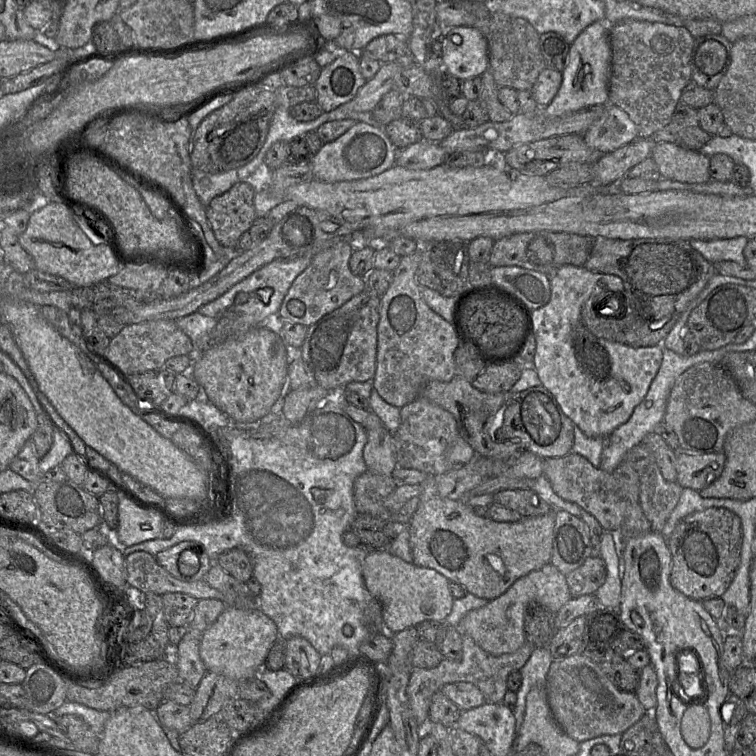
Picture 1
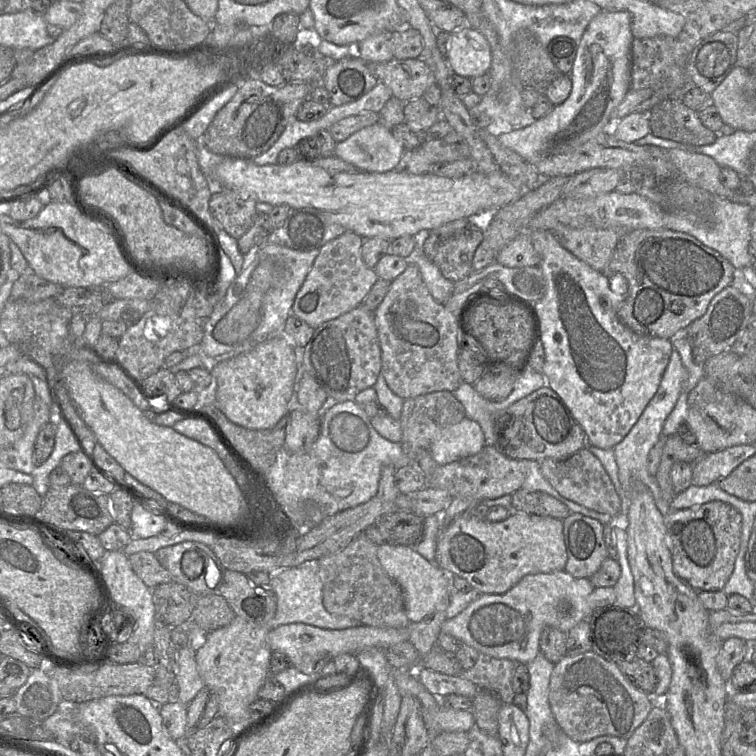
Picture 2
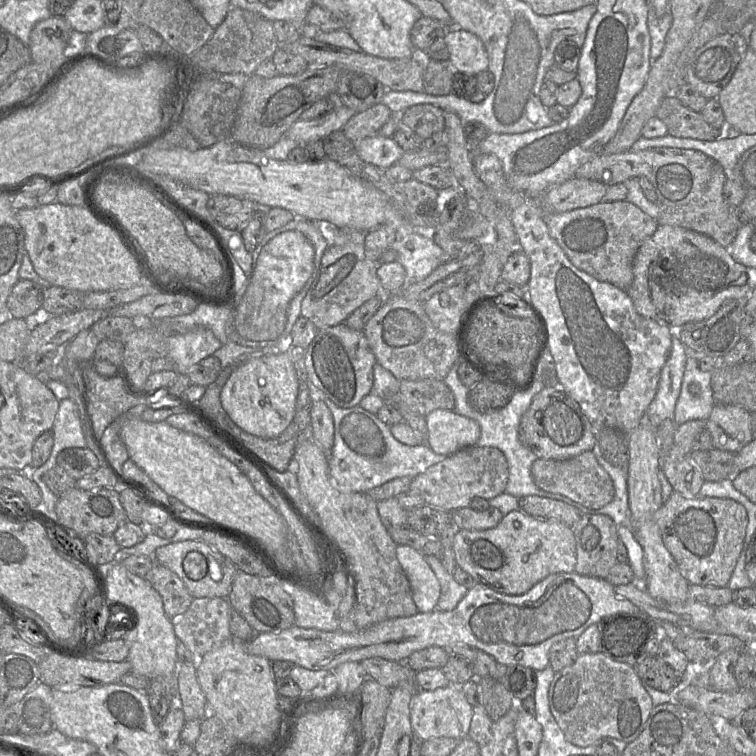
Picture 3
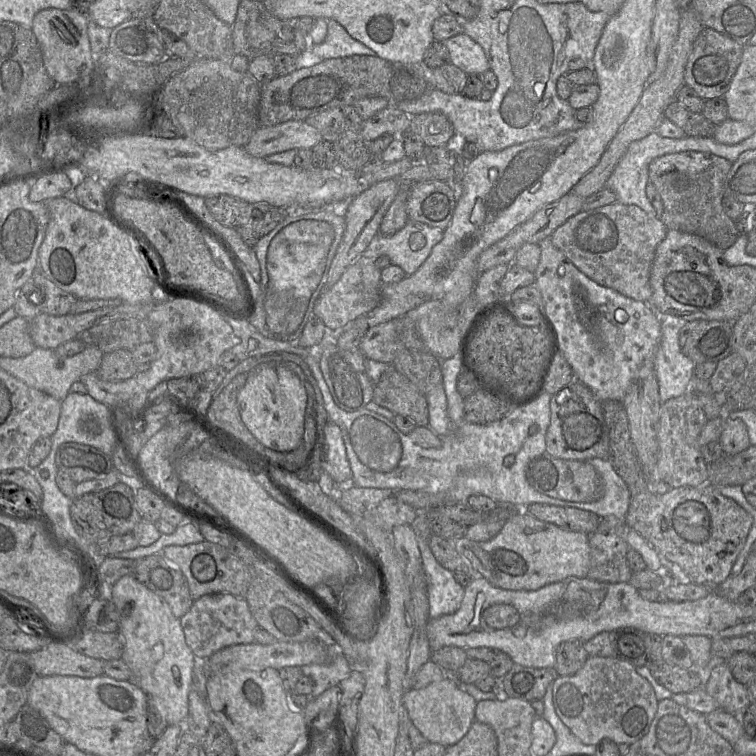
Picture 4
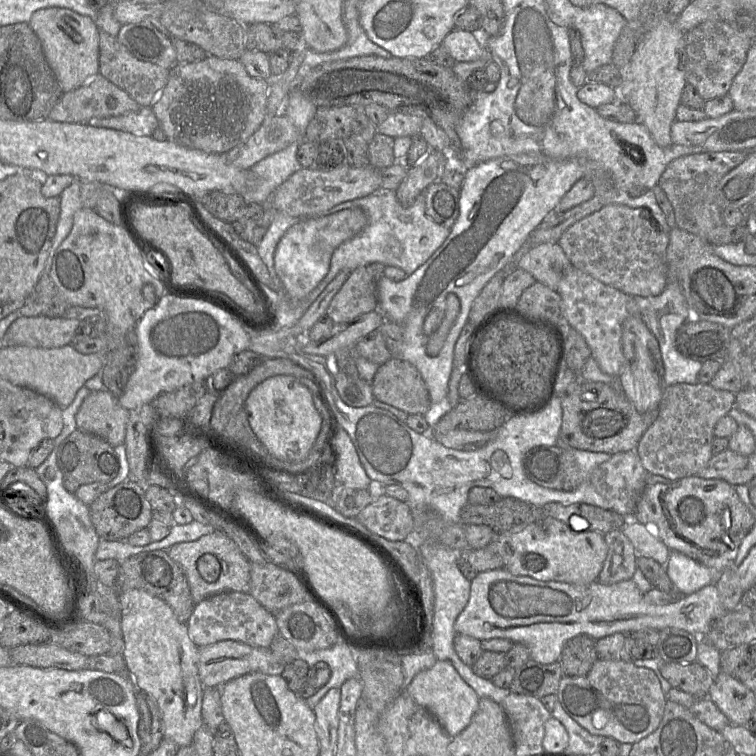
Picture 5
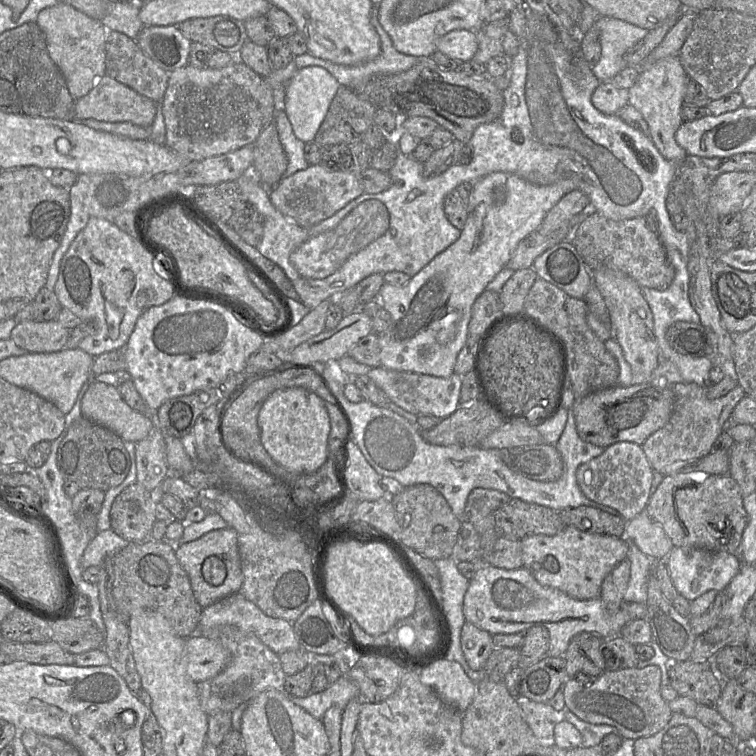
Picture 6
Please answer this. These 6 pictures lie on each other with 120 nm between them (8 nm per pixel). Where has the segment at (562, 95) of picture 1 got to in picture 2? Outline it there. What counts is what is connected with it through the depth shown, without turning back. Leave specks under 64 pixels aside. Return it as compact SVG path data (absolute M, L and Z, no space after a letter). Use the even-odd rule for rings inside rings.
M602 10L588 24L578 43L569 73L572 89L569 97L544 118L531 125L502 133L497 138L530 164L569 152L604 133L612 125L612 114L631 89L631 15L626 11Z

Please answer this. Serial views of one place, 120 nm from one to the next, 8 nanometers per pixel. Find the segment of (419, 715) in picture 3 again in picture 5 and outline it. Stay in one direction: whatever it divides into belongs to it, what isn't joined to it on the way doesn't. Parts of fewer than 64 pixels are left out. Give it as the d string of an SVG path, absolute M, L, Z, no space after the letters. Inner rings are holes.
M439 661L431 668L418 673L405 689L415 703L425 708L451 737L457 736L471 722L478 710L480 697L447 661Z

